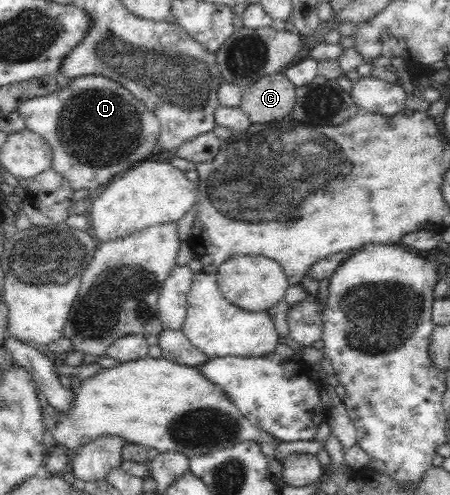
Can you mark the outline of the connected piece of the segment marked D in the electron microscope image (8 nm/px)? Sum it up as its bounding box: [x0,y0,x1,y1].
[17,74,160,198]

